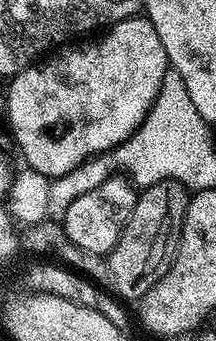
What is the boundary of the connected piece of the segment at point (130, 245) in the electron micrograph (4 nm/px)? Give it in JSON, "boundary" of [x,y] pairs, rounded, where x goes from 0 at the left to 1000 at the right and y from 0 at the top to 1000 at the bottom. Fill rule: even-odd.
{"boundary":[[[750,528],[694,540],[630,572],[616,628],[597,628],[542,721],[523,721],[491,754],[523,804],[528,853],[574,883],[657,883],[662,865],[792,789],[810,736],[829,730],[829,689],[847,683],[847,642],[880,589],[875,554],[833,528]]]}

